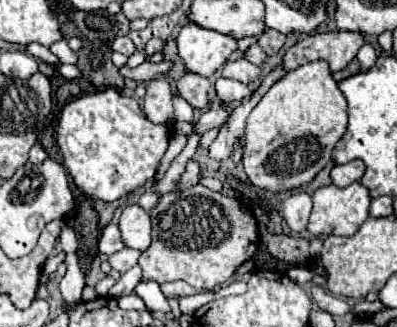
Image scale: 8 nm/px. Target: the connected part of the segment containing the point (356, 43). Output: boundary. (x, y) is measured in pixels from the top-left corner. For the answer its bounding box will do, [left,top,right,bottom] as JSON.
[282,31,364,71]

